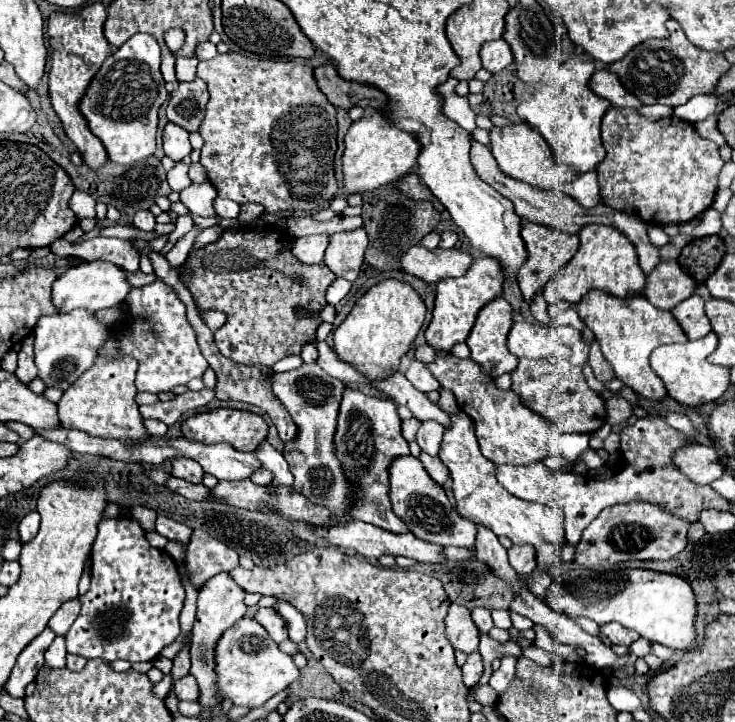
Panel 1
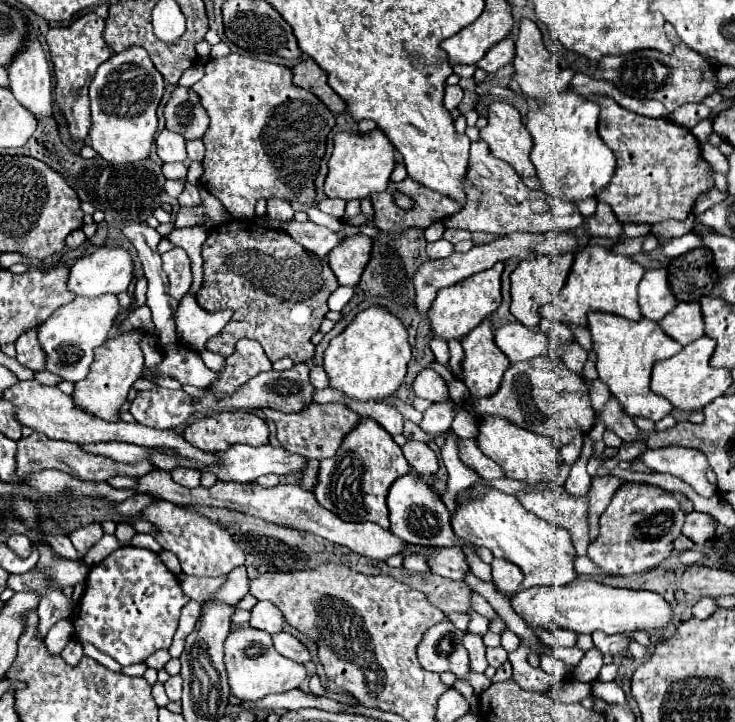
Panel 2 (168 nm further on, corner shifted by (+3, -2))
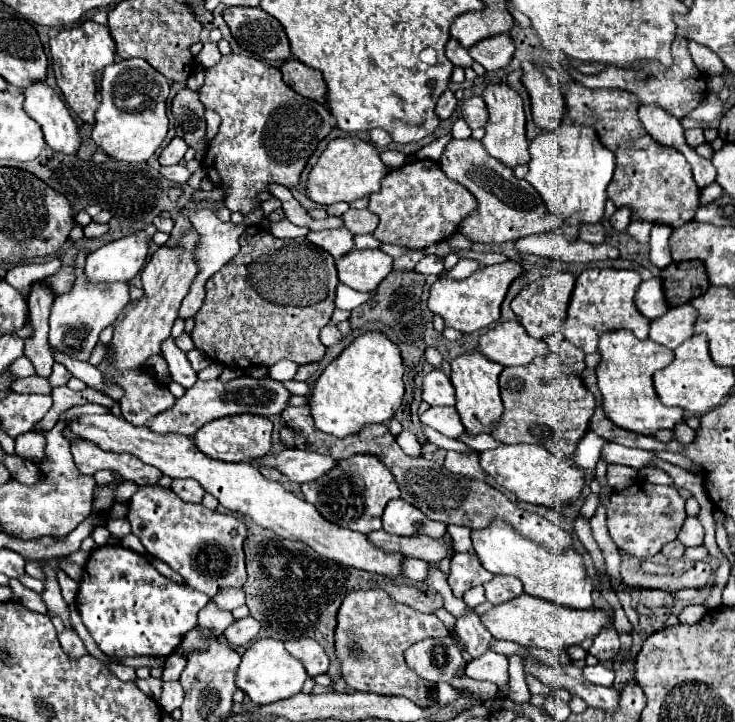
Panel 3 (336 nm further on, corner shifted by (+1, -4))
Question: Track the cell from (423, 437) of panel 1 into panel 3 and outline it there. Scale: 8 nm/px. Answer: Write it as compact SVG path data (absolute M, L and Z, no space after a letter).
M431 407L421 415L421 421L427 427L443 433L445 437L459 439L465 433L465 427L459 419L459 413L453 407Z

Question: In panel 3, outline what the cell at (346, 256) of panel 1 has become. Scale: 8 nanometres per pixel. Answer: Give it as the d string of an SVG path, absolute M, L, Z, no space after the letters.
M353 249L337 259L339 281L357 289L373 291L391 273L393 259L381 249Z

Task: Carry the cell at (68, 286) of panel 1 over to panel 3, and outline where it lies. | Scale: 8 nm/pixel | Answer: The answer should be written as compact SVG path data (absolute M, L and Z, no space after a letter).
M149 225L139 233L115 239L87 257L85 273L91 281L131 281L145 265L149 239L157 232Z

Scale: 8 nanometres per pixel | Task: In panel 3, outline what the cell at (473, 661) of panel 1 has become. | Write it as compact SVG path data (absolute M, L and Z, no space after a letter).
M469 609L463 617L457 617L455 631L461 637L465 649L471 653L471 657L483 655L489 649L489 643L493 639L491 633L487 633L487 629L481 625L473 609Z

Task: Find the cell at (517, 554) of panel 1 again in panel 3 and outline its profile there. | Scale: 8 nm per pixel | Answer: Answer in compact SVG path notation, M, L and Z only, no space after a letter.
M495 575L483 587L485 587L485 599L491 601L493 605L505 603L505 601L515 599L523 593L523 585L519 583L519 579L505 577L505 575Z

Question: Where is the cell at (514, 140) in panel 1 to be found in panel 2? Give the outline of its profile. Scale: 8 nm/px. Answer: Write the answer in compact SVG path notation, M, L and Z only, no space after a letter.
M497 101L489 105L487 127L481 129L481 139L489 145L491 155L507 161L523 179L535 177L535 167L529 159L533 139L521 123L519 111L507 103Z

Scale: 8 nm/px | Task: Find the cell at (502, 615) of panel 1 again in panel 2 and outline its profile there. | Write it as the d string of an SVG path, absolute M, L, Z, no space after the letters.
M505 629L501 633L501 645L507 649L507 651L515 651L517 645L519 645L519 637L511 631L511 629Z

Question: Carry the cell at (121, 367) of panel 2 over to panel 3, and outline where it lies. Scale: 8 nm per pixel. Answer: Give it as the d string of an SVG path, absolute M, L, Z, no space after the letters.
M187 229L185 235L179 239L177 247L169 247L167 243L159 247L151 261L141 271L141 281L145 295L139 301L131 301L123 313L113 323L115 335L113 335L113 365L117 371L125 369L137 369L141 367L149 357L161 353L161 343L171 335L171 327L177 319L179 305L183 297L189 293L191 281L195 279L195 273L199 273L197 261L195 261L195 249L199 245L199 235L195 229Z

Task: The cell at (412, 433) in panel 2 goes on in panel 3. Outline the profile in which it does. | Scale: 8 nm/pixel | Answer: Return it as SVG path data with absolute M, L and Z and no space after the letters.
M448 451L444 461L444 467L451 473L459 473L473 479L483 479L485 471L479 465L479 457L475 453L462 454L455 451Z

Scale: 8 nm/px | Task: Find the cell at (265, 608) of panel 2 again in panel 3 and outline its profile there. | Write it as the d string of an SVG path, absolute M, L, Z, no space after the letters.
M245 617L241 621L235 621L233 625L229 625L223 633L223 637L227 639L229 645L233 647L241 647L241 645L247 645L249 641L253 641L259 633L259 621L255 621L253 617Z

